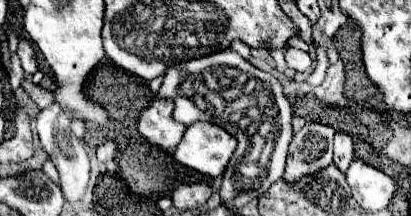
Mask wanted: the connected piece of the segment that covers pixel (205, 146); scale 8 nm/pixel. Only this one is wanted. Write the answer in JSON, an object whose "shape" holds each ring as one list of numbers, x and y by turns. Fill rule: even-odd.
{"shape":[[192,123,174,149,174,159,184,167,190,167,208,177,222,177,236,139,214,123]]}

